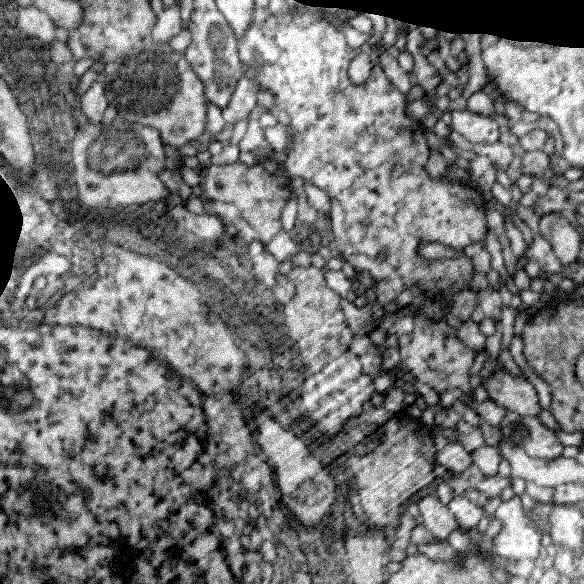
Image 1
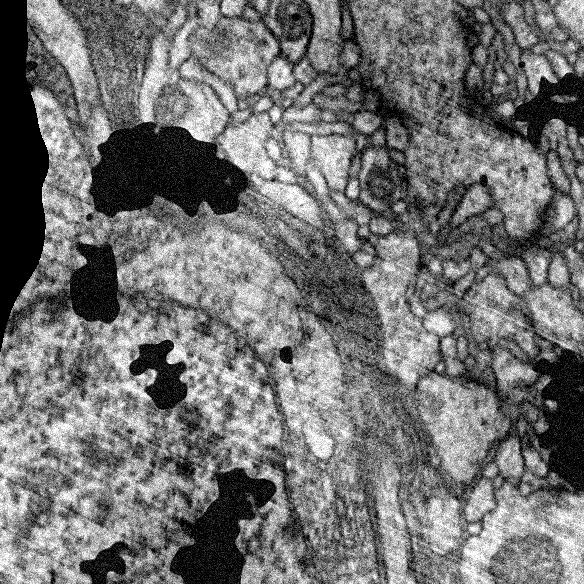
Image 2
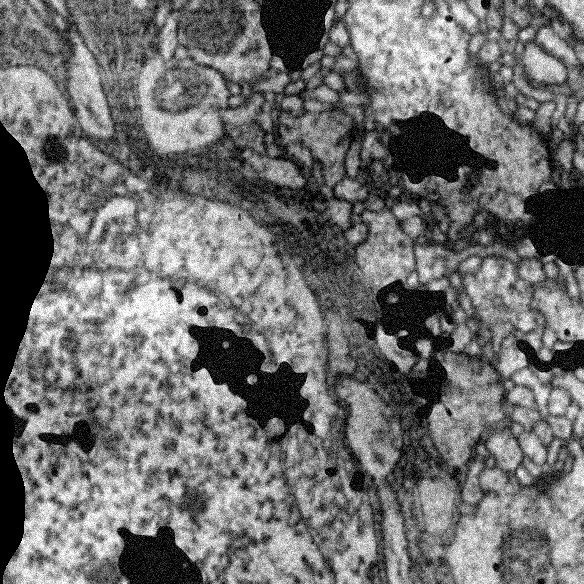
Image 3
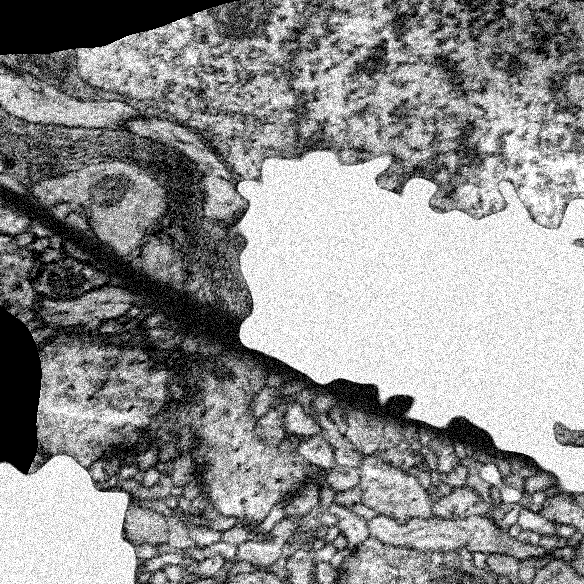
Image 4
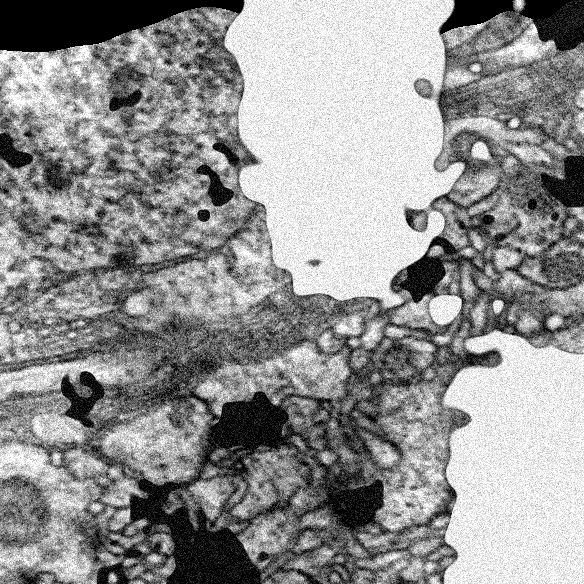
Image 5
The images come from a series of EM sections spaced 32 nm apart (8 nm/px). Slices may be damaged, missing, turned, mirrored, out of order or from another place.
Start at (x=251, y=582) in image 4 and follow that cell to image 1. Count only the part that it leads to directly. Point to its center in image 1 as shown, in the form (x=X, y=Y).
(x=565, y=241)

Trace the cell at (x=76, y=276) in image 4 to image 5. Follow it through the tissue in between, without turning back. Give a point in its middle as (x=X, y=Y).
(x=566, y=262)

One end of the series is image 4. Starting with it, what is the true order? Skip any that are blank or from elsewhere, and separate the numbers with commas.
4, 2, 5, 3, 1

